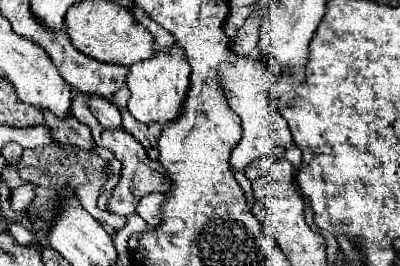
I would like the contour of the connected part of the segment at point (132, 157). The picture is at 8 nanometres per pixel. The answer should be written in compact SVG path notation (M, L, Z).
M74 95L72 97L72 115L76 115L82 123L86 123L90 129L92 129L92 137L94 137L94 143L100 145L100 147L106 147L110 149L118 161L122 161L122 177L120 177L120 183L114 187L112 191L112 199L108 203L108 209L116 215L124 215L128 217L130 213L134 213L140 197L148 195L148 193L168 193L172 189L172 181L170 177L164 173L164 167L160 161L152 161L148 159L148 153L146 149L128 133L128 131L122 131L122 129L116 129L116 131L108 131L104 129L102 125L98 125L96 117L90 113L90 107L88 107L88 99L84 95Z

